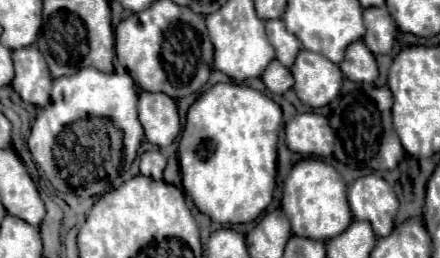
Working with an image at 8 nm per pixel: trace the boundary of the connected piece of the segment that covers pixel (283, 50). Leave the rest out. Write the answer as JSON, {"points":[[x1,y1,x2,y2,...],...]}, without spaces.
{"points":[[282,19,266,21,266,35,276,51,276,59,280,63,284,63,284,67,292,67,292,63,300,51,300,41,292,33,286,31]]}

